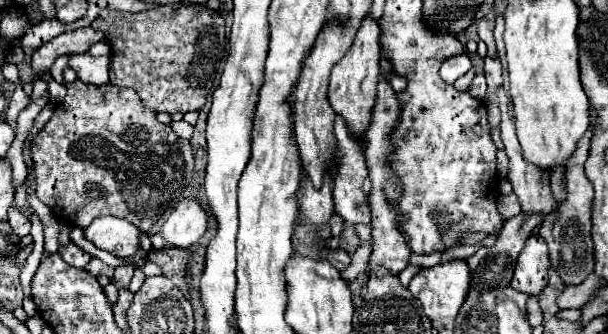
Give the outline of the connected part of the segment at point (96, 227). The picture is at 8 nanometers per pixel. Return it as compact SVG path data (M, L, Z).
M116 216L96 218L88 228L84 228L86 240L118 258L130 258L140 250L138 234L136 226Z

